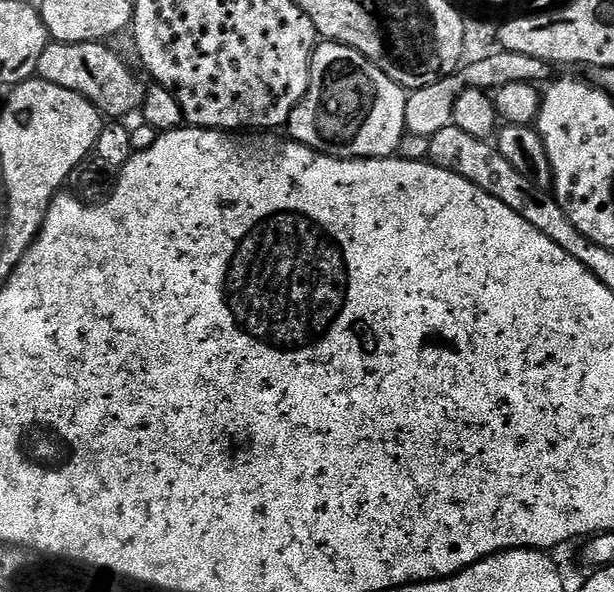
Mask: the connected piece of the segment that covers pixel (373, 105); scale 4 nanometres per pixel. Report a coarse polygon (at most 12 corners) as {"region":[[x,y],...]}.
{"region":[[323,41],[290,138],[334,159],[394,156],[408,92]]}

